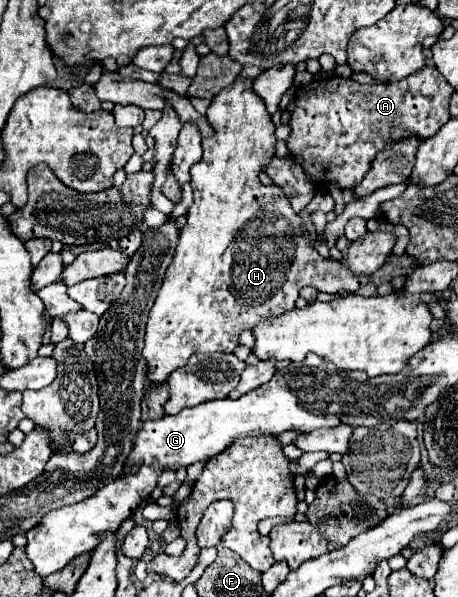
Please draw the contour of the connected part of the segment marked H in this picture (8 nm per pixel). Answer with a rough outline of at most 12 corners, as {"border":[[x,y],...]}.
{"border":[[251,79],[207,109],[195,201],[149,313],[163,383],[193,353],[357,291],[257,175],[275,125]]}

